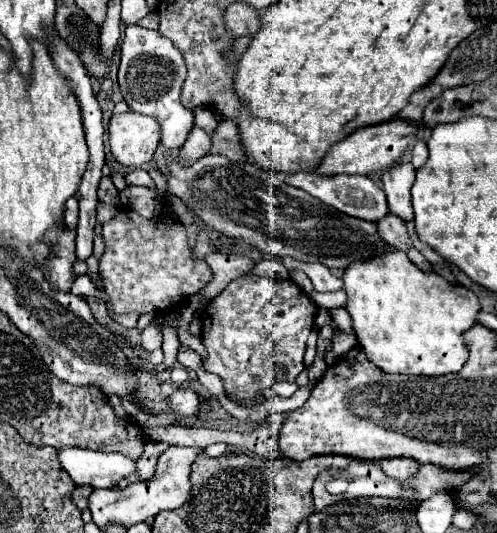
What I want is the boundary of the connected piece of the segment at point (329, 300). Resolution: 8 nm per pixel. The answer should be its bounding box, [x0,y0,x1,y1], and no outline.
[309,290,347,310]

